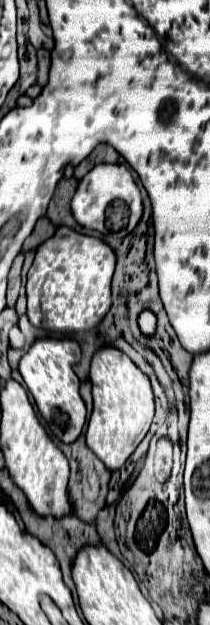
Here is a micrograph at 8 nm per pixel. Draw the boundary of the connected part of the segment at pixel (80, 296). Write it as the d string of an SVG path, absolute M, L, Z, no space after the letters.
M67 226L57 228L55 236L45 240L35 254L35 262L27 274L27 316L37 328L53 332L83 332L97 326L111 308L111 278L115 270L113 250L99 238L79 234Z

